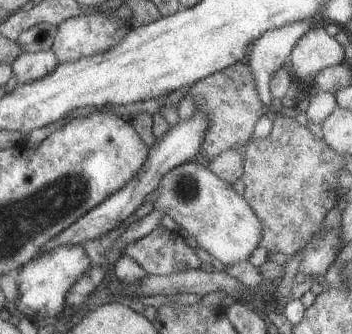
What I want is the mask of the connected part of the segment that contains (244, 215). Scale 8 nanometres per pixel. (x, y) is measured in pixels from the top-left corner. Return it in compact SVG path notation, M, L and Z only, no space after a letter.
M198 158L173 167L160 178L156 190L158 196L152 204L153 210L162 212L162 216L168 215L172 218L180 229L185 230L188 236L194 238L199 248L221 263L247 262L252 251L257 248L260 241L260 222L243 196L234 192L232 185L226 184L224 180L217 178L216 174L212 174L205 161Z

